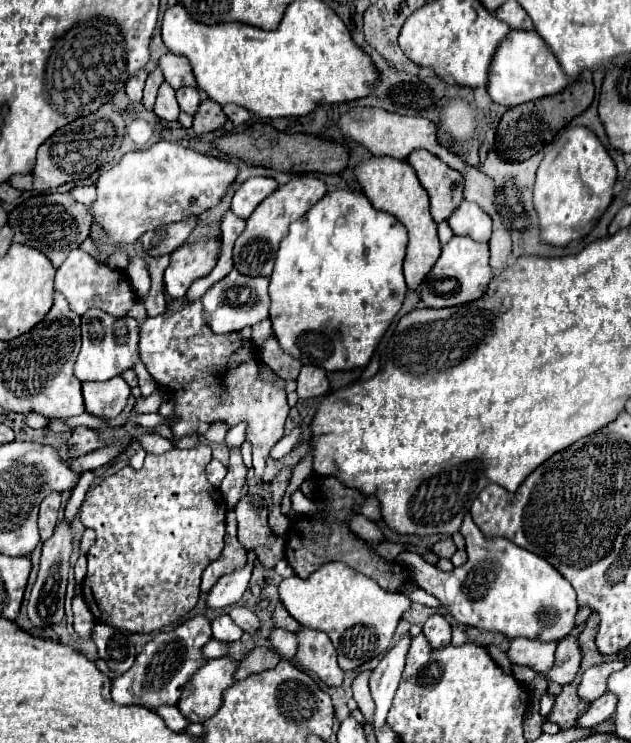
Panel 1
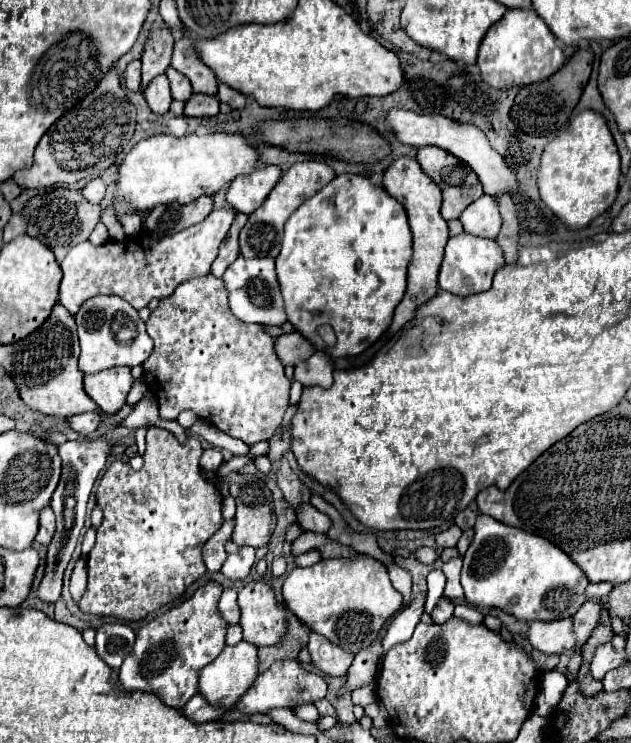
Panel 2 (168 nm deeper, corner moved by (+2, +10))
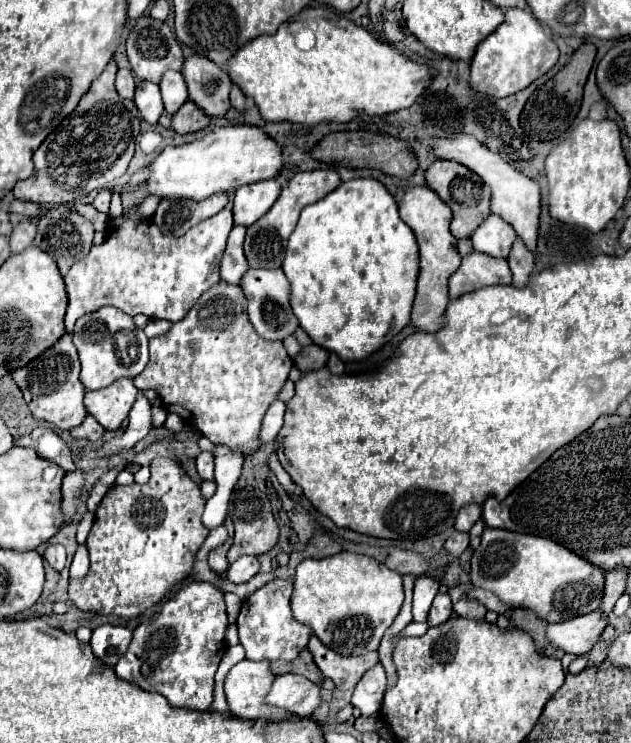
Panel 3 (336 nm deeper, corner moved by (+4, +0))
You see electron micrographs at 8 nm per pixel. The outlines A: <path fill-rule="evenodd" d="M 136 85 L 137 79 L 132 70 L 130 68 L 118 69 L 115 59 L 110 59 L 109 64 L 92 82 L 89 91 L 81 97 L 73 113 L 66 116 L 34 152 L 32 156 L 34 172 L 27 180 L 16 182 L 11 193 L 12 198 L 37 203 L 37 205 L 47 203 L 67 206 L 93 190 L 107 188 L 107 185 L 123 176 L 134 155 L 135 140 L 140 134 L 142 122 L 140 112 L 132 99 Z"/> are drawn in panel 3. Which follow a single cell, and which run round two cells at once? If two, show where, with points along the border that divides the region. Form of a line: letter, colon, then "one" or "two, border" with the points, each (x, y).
A: two, border (118, 69), (115, 75), (116, 92), (121, 97), (131, 99)

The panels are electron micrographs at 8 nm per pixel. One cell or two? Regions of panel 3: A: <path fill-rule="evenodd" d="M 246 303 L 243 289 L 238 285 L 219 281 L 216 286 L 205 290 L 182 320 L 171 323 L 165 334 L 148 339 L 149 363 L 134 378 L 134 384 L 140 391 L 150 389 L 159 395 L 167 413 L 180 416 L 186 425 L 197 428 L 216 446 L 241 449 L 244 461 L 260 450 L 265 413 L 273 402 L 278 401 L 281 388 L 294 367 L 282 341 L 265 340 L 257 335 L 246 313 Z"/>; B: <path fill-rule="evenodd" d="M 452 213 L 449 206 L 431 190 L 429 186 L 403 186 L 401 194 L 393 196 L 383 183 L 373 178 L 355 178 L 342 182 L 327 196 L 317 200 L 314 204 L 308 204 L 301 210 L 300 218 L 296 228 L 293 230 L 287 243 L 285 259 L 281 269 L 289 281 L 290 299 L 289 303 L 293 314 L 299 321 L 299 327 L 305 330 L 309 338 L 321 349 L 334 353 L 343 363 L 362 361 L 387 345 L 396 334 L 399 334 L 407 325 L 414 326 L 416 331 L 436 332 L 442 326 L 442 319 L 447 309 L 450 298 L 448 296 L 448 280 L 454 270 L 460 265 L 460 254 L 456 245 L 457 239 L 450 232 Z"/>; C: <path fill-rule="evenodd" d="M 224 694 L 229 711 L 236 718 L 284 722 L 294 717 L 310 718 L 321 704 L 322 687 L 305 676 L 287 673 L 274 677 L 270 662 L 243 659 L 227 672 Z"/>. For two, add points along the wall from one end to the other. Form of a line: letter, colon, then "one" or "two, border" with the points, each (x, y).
A: one
B: two, border (397, 198), (398, 215), (412, 231), (418, 251), (418, 272), (409, 317), (410, 324)
C: two, border (274, 677), (268, 692), (264, 696), (264, 701), (271, 706), (285, 709), (294, 716)

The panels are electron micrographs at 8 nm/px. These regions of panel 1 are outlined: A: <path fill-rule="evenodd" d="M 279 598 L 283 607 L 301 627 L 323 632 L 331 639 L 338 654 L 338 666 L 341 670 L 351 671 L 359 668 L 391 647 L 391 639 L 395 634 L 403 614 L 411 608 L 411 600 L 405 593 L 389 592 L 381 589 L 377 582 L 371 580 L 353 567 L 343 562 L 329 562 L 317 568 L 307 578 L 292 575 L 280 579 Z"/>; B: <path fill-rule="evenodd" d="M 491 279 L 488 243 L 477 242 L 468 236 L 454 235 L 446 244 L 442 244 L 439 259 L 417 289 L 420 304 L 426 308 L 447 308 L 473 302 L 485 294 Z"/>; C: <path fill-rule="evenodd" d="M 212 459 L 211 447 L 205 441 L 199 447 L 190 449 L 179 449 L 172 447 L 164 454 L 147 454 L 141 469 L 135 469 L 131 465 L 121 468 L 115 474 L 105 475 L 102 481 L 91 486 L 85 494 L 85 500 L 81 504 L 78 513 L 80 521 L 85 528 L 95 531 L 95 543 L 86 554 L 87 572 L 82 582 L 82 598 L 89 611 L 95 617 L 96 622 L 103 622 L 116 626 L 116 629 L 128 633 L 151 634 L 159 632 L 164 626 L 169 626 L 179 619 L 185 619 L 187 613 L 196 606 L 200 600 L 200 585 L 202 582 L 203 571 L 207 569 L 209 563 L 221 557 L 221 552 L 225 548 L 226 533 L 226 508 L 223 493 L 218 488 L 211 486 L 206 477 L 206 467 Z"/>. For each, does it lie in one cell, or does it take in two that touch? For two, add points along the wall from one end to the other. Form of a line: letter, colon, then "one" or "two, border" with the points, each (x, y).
A: one
B: one
C: one

